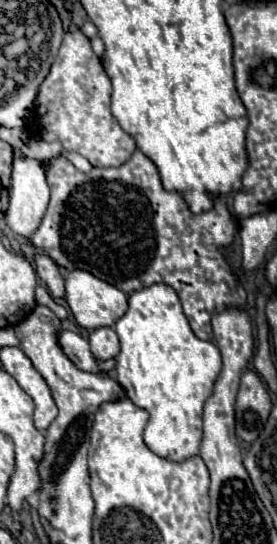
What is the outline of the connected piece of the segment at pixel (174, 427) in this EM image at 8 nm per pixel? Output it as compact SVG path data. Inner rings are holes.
M155 283L151 287L133 291L129 295L129 309L115 323L115 331L121 341L121 353L117 355L115 365L115 379L123 385L127 397L151 415L145 427L147 447L171 461L183 461L197 455L197 449L201 445L201 409L205 405L205 397L209 397L209 393L213 391L217 373L221 373L221 353L217 345L199 339L191 331L175 289L165 283Z

